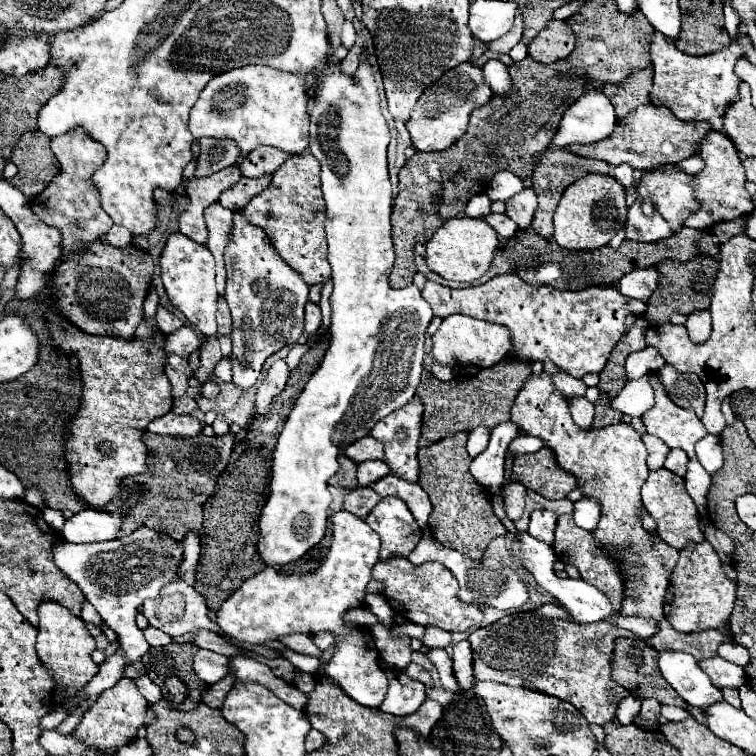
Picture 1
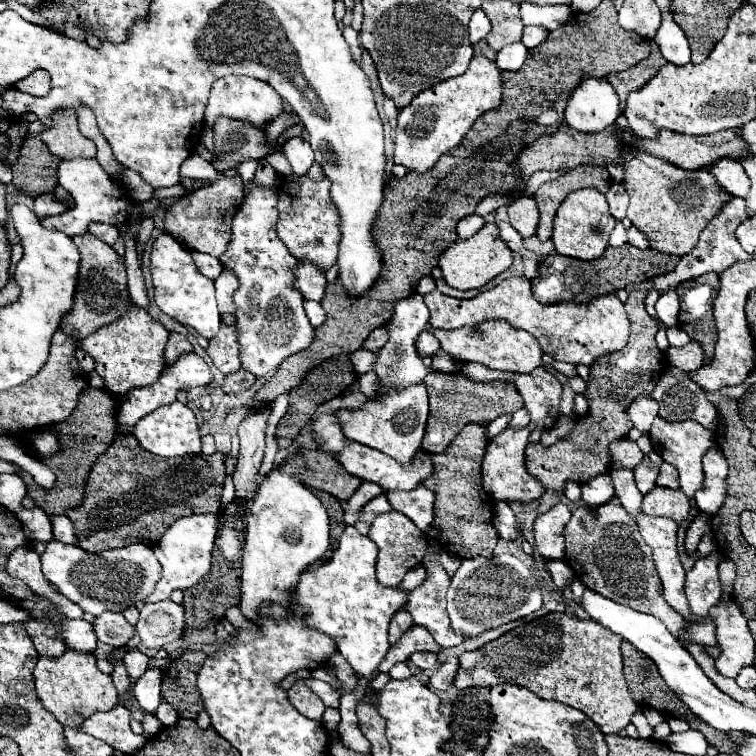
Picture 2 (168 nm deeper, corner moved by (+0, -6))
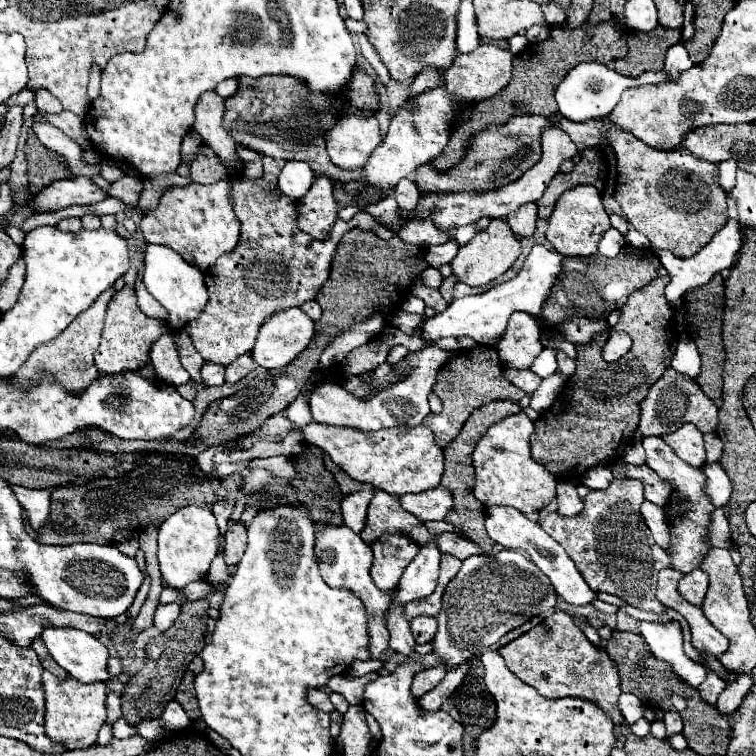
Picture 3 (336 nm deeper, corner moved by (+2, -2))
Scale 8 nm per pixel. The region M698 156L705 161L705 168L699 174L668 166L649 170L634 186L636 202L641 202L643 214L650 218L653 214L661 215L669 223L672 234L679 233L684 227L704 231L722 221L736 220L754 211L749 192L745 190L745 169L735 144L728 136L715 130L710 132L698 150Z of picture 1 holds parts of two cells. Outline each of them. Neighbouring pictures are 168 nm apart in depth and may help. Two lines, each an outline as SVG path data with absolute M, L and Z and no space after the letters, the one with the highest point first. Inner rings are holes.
M714 130L707 134L706 140L702 142L698 156L705 161L703 171L696 174L696 199L700 202L700 208L696 213L689 215L684 227L704 231L722 221L736 220L752 213L754 206L750 201L749 192L745 190L745 169L733 141L725 134Z
M676 166L649 170L634 187L637 192L636 202L641 202L643 214L650 218L653 214L661 215L669 223L672 234L683 230L685 220L700 208L700 202L696 199L696 174L686 173Z

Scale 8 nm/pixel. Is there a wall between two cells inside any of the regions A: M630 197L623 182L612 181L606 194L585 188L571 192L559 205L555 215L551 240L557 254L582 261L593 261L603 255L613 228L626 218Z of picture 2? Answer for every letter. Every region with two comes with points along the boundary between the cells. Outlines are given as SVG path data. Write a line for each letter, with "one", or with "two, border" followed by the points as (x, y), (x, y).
A: two, border (606, 194), (608, 210), (618, 221)

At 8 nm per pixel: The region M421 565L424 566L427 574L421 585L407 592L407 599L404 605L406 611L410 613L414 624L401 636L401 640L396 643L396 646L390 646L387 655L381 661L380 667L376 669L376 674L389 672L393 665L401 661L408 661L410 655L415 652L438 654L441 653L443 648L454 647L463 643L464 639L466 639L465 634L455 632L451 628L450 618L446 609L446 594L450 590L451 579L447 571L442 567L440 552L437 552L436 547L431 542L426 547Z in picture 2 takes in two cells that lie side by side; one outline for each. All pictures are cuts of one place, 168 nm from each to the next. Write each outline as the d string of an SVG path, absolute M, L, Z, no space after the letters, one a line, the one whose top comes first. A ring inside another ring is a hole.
M431 542L426 547L425 556L421 565L424 566L427 574L421 585L407 592L404 608L410 613L413 623L426 627L433 639L435 639L438 645L441 645L442 649L463 643L466 636L462 632L455 632L451 628L450 618L446 609L446 594L450 590L451 579L447 571L442 567L440 552L437 552L436 547Z
M413 624L396 646L390 646L387 655L381 661L380 667L376 669L376 674L389 672L391 667L401 661L408 661L411 654L415 652L441 653L442 647L433 639L426 627Z

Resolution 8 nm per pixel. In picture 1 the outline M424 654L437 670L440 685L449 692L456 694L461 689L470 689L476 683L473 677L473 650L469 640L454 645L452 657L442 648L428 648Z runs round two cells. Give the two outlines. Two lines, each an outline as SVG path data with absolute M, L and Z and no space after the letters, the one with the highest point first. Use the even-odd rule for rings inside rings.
M469 640L459 641L453 647L453 676L459 688L462 690L470 689L476 683L475 677L473 677L473 650L471 650L471 644Z
M428 648L424 654L433 663L434 669L437 670L441 680L440 685L444 689L448 689L449 692L453 692L454 694L458 693L461 688L459 688L459 684L455 676L453 676L453 661L447 651L442 648Z

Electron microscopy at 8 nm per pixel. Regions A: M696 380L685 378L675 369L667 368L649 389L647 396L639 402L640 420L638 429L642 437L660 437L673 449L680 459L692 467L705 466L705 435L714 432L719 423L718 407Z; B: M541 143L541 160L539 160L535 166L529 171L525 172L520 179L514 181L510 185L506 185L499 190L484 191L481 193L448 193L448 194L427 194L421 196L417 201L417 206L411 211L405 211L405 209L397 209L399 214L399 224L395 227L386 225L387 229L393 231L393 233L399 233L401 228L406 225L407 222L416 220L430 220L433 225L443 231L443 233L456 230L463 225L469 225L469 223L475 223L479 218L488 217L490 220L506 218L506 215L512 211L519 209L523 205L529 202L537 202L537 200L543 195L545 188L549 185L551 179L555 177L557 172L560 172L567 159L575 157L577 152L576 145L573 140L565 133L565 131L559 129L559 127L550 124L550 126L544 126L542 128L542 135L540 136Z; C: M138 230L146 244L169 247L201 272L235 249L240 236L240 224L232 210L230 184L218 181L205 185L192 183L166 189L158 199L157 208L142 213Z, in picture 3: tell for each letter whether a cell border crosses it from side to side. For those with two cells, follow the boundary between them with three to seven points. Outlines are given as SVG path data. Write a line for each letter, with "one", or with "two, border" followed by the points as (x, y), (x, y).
A: two, border (705, 434), (694, 424), (685, 422), (672, 432), (665, 434), (662, 438)
B: one
C: one

